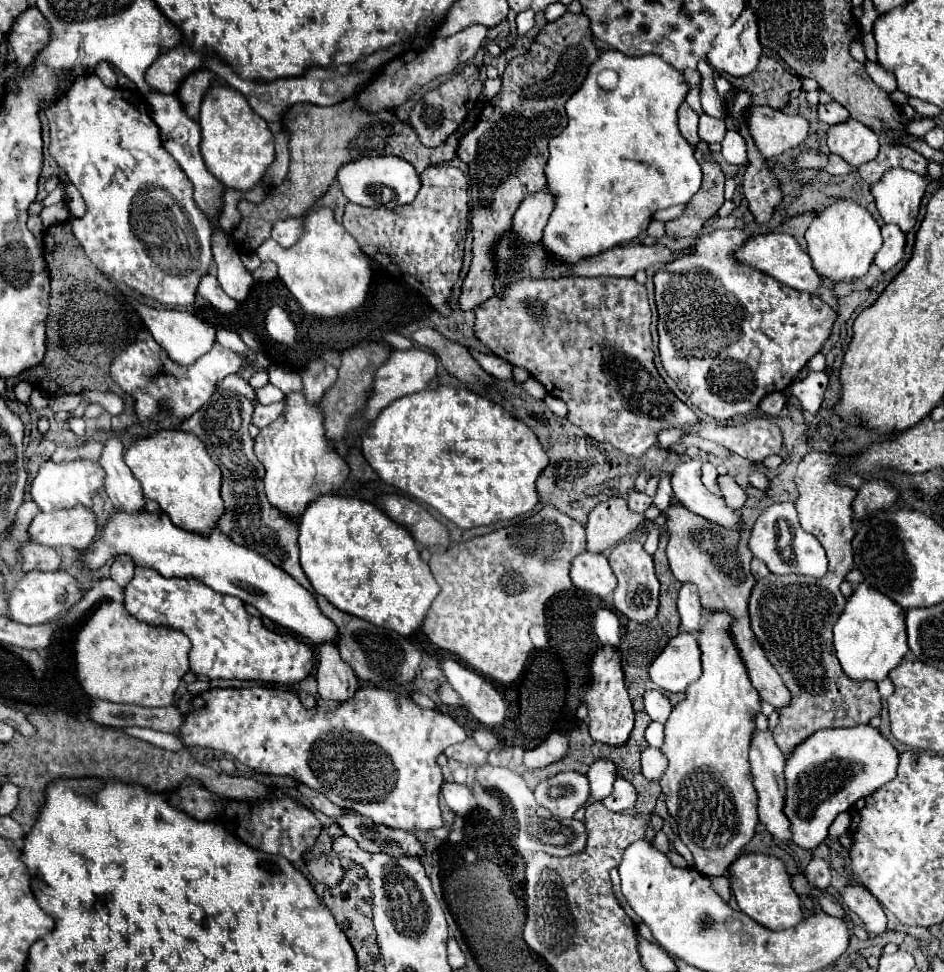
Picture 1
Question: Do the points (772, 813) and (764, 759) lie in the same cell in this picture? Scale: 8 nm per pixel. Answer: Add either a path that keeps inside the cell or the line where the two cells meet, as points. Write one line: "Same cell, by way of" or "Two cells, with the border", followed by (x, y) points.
Same cell, by way of (775, 809)

